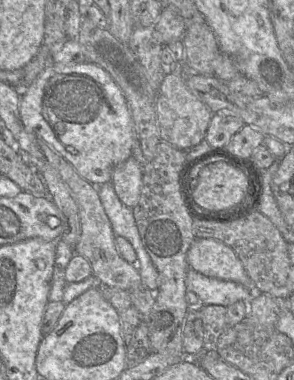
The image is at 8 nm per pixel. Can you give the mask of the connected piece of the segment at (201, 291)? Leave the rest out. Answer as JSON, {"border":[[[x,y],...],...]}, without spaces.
{"border":[[[189,269],[186,276],[187,291],[194,292],[204,305],[221,305],[228,307],[240,300],[249,301],[255,290],[227,280],[203,275]]]}

